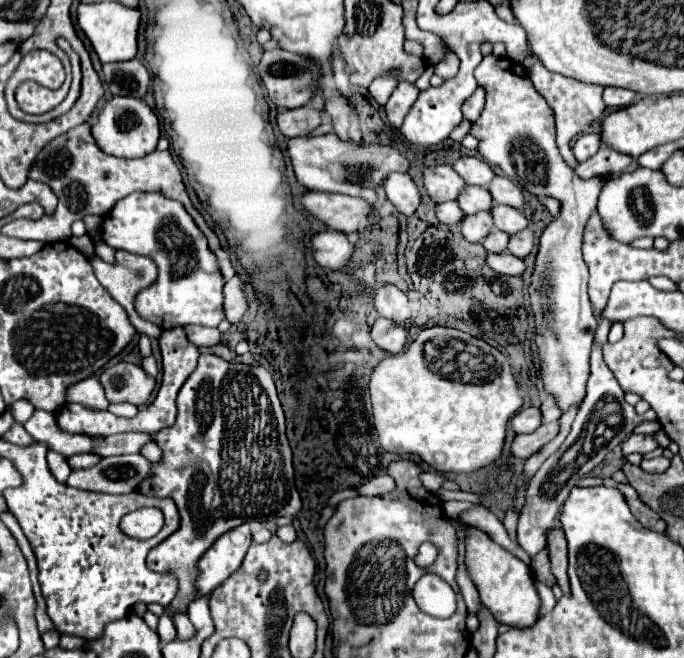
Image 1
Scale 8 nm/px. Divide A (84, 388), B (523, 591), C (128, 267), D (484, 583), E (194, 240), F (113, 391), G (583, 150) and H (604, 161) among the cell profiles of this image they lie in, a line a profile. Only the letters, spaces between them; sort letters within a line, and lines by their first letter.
A
B D
C
E
F
G
H

